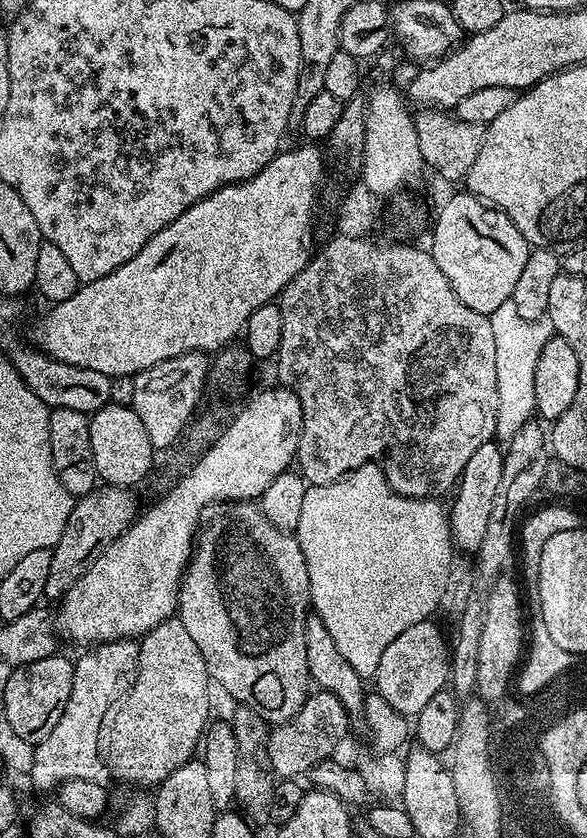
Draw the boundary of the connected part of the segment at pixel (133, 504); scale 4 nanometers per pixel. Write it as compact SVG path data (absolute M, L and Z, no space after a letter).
M100 484L90 494L79 497L71 508L66 529L52 551L49 577L46 578L45 599L59 601L86 572L101 550L117 540L136 520L140 513L137 492L132 488Z

